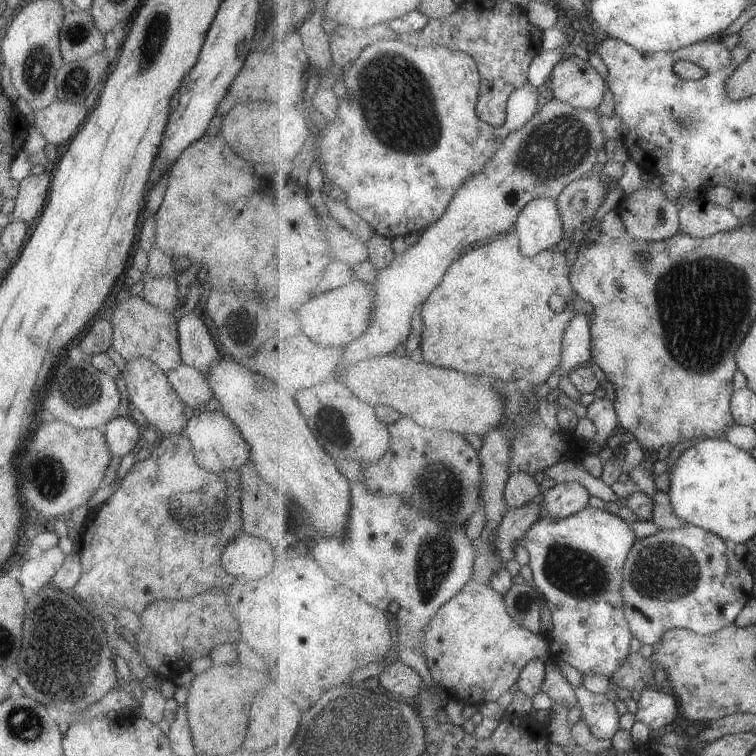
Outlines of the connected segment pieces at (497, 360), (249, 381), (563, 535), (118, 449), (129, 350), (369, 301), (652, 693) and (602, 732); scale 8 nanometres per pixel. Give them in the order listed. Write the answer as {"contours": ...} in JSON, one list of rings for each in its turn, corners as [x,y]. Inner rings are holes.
{"contours":[[[[514,228],[485,245],[470,249],[451,264],[443,283],[435,288],[424,304],[425,332],[421,344],[424,361],[433,366],[498,380],[526,380],[532,386],[547,382],[563,362],[563,337],[577,311],[579,298],[569,282],[570,268],[564,252],[554,253],[547,249],[534,257],[525,256]],[[553,294],[567,300],[564,311],[555,312],[551,308],[549,300]]],[[[220,356],[209,366],[205,380],[212,392],[212,397],[221,404],[222,413],[231,420],[239,431],[241,438],[249,447],[249,461],[252,462],[257,474],[277,492],[287,492],[291,500],[301,504],[313,518],[317,530],[323,532],[326,538],[345,536],[347,522],[349,522],[349,508],[351,507],[351,484],[337,468],[335,460],[327,454],[327,450],[319,444],[313,430],[307,424],[307,418],[301,414],[297,402],[287,392],[277,392],[265,376],[250,369],[247,370],[237,361]]],[[[591,507],[563,520],[539,519],[523,540],[528,551],[529,564],[539,590],[545,594],[551,611],[553,630],[548,636],[560,646],[558,654],[551,654],[555,662],[567,662],[583,674],[600,674],[611,678],[631,656],[631,639],[634,638],[625,613],[623,598],[624,568],[638,537],[631,524],[606,510]]],[[[128,415],[126,417],[114,416],[101,428],[105,444],[111,452],[111,457],[125,456],[129,450],[133,450],[135,442],[139,438],[139,426]]],[[[138,294],[128,296],[121,304],[117,304],[110,319],[111,345],[125,361],[133,358],[147,358],[163,372],[175,370],[179,366],[181,360],[177,344],[177,317],[168,310],[161,310],[147,304]]],[[[361,280],[351,281],[333,292],[327,292],[307,302],[301,308],[301,328],[311,340],[315,340],[321,346],[345,346],[369,330],[373,304],[375,304],[374,284]]],[[[647,689],[631,696],[630,699],[636,720],[645,724],[650,730],[663,728],[680,715],[679,702],[673,694]]],[[[585,687],[576,688],[579,705],[590,732],[598,739],[613,738],[619,732],[619,714],[614,702],[604,694],[593,693]]]]}

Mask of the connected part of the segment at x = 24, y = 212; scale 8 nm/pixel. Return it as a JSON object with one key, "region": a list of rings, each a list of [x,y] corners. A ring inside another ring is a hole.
{"region":[[[47,174],[27,175],[19,181],[19,192],[12,214],[30,227],[42,212],[48,197],[50,178]]]}

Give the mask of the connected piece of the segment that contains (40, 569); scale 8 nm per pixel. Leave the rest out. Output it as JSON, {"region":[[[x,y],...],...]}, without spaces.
{"region":[[[57,545],[49,548],[48,550],[41,551],[33,558],[29,557],[27,562],[21,564],[19,568],[19,576],[17,582],[23,588],[25,593],[31,590],[37,590],[41,586],[46,586],[50,583],[53,574],[61,568],[65,554],[57,547]]]}

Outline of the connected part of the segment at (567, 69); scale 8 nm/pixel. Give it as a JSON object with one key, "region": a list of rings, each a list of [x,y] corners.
{"region":[[[570,52],[551,74],[554,98],[567,102],[579,110],[597,110],[603,104],[608,84],[587,59]]]}

